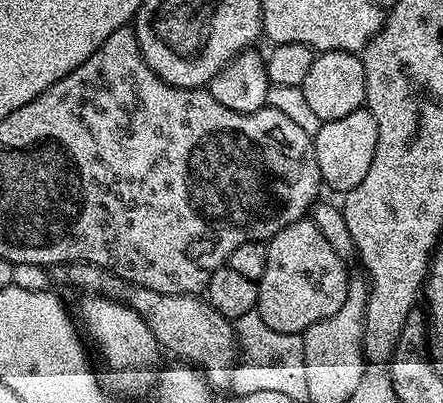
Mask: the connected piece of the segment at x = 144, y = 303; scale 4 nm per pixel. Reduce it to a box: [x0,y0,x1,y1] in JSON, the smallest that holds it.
[65,262,236,375]

